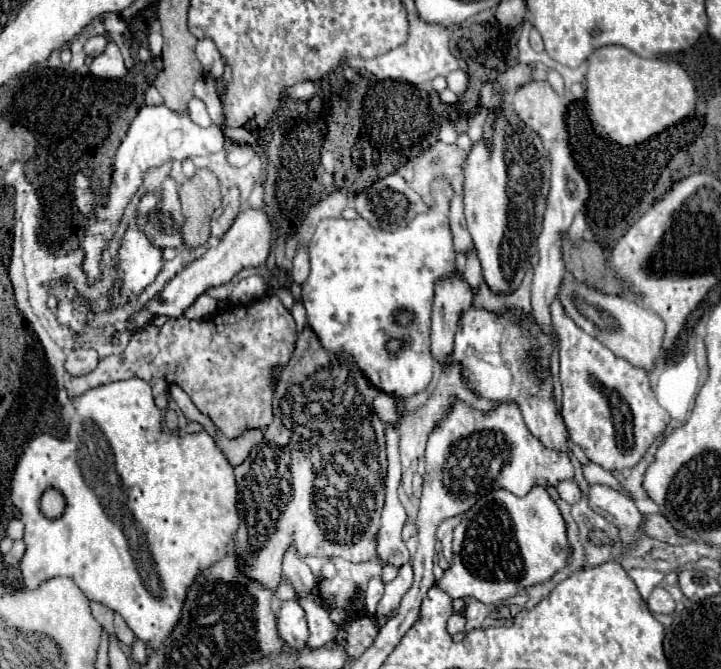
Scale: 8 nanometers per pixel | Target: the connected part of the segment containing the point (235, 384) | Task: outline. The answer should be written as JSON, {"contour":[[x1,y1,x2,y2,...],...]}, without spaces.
{"contour":[[276,295,250,307,234,307,226,313,218,313,208,321,192,321,186,317,170,319,162,327,148,327,132,335,120,355,102,359,88,375,72,377,66,389,70,399,76,399,88,389,138,377,152,385,156,405,166,409,168,387,174,383,184,389,192,403,208,415,228,439,236,439,248,429,266,429,272,423,272,371,276,365,290,361,296,343,294,331,294,319]]}

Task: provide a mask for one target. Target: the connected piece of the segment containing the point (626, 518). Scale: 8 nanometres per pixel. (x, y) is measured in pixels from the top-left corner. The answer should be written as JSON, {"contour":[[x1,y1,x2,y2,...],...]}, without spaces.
{"contour":[[590,485,588,505,592,511,614,523,620,533,624,533,624,537,638,537,642,515,636,509,634,501,624,493,606,485]]}

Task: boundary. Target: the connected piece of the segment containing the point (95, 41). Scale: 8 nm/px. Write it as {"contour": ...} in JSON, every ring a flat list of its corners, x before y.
{"contour":[[102,35,90,37,90,39,86,41,86,45,84,45,84,53,90,55,90,57,98,57,98,55,104,51,106,43,108,43,108,41,106,41,106,37,102,37]]}

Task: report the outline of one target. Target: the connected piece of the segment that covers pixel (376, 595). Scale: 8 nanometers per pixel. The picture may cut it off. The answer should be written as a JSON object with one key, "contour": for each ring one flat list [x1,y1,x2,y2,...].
{"contour":[[372,579,370,585,368,585,368,591,366,591,366,599,364,599,366,611,368,611,370,617,374,617,376,605,378,605,378,601,382,599,382,593,384,593,384,583,382,583,380,579]]}

